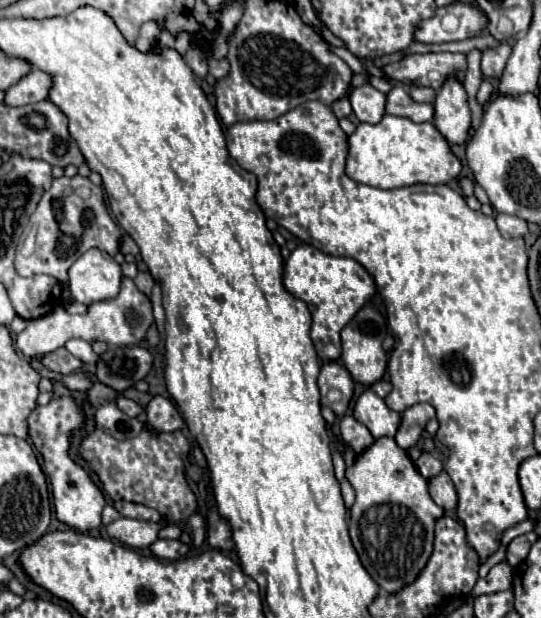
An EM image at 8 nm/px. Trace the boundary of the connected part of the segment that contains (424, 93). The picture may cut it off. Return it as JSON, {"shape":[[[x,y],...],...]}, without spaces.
{"shape":[[[412,86],[412,88],[410,88],[410,96],[412,96],[416,102],[434,102],[436,92],[434,92],[432,88],[418,88],[418,86]]]}

